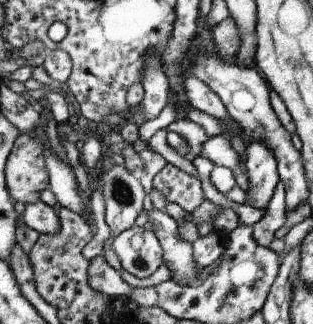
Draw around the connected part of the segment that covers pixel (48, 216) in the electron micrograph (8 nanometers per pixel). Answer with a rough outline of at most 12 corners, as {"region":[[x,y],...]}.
{"region":[[43,201],[27,203],[25,225],[40,234],[63,230],[61,213]]}

